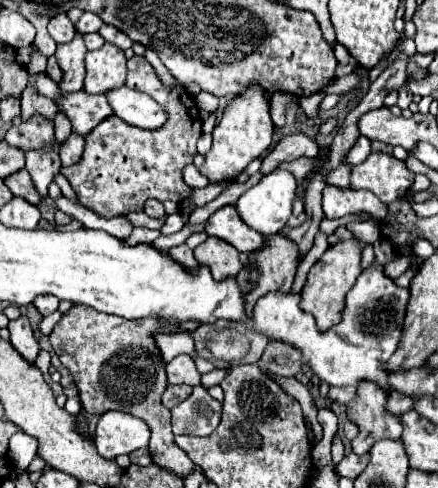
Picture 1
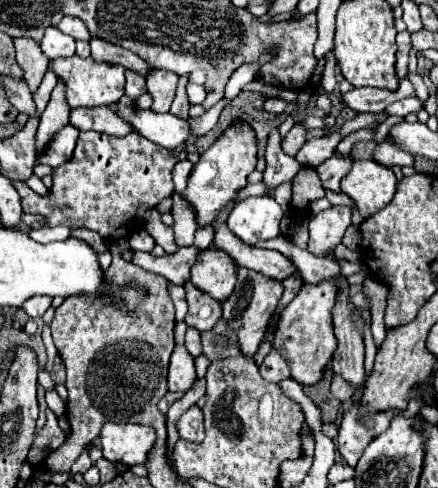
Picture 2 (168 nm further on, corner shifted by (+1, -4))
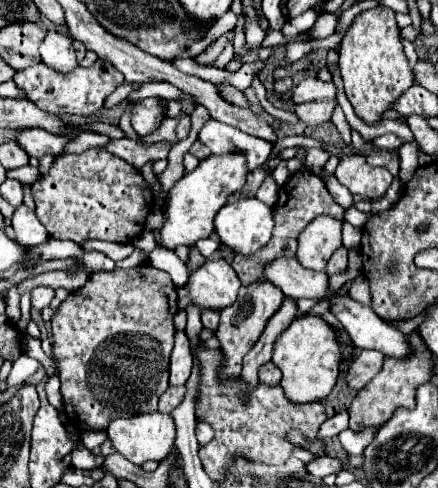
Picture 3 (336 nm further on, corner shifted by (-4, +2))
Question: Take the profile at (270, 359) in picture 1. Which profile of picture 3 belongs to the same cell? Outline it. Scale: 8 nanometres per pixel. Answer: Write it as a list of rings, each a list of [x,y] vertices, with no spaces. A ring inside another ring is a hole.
[[[267,362],[259,368],[259,380],[265,384],[277,384],[281,380],[281,370],[273,362]]]

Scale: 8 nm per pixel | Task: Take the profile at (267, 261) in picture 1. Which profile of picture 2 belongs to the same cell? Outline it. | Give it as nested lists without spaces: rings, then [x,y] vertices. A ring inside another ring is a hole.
[[[238,268],[238,282],[236,282],[234,294],[226,302],[222,302],[222,318],[236,332],[242,356],[252,356],[258,350],[258,346],[266,334],[268,320],[270,320],[274,306],[278,304],[282,292],[284,292],[282,282],[274,282],[262,274],[256,274],[254,270]]]

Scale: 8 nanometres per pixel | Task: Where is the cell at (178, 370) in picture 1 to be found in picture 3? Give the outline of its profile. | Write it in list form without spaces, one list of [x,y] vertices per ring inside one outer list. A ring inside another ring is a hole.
[[[181,330],[175,334],[175,348],[170,357],[169,384],[171,386],[185,385],[193,366],[193,354],[191,344],[187,340],[187,334]]]

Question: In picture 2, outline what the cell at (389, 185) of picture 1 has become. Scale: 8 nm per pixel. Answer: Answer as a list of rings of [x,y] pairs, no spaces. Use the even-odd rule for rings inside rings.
[[[356,160],[346,178],[342,178],[342,192],[348,194],[364,218],[382,210],[396,192],[396,178],[390,168],[374,160]]]

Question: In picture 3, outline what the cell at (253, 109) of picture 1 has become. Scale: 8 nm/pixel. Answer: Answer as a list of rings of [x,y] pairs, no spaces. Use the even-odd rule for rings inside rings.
[[[241,152],[207,156],[199,166],[185,174],[169,192],[165,204],[165,224],[161,228],[161,244],[167,248],[193,246],[199,238],[207,238],[215,230],[215,216],[225,206],[227,198],[247,182],[247,158]]]

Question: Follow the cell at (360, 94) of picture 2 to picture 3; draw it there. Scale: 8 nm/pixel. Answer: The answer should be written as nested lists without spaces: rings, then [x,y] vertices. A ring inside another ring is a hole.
[[[303,78],[293,88],[293,102],[303,104],[311,100],[327,100],[337,104],[337,88],[333,82],[323,82],[319,78]]]

